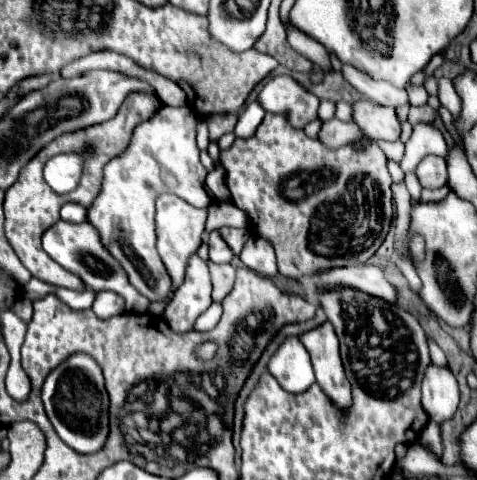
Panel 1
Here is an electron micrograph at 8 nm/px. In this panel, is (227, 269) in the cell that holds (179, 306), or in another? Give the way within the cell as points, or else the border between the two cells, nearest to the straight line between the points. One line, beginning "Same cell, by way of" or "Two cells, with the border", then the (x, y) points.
Two cells, with the border (207, 262), (211, 283), (213, 284), (213, 290), (211, 293), (213, 301)

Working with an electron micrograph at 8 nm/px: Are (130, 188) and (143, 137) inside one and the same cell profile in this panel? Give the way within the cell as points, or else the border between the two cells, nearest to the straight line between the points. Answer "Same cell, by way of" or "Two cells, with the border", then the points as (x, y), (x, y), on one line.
Same cell, by way of (144, 163)

